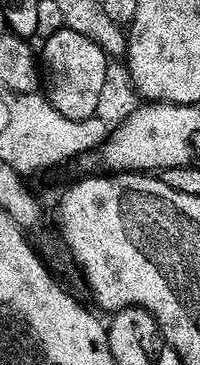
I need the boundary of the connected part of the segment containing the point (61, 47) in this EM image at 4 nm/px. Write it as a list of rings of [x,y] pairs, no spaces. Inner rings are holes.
[[[62,27],[60,31],[46,42],[45,56],[43,52],[43,68],[47,73],[47,99],[67,118],[94,119],[100,110],[103,86],[107,85],[111,57],[91,38],[67,27]]]

